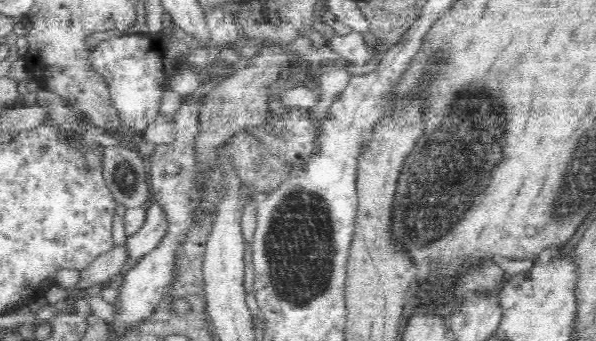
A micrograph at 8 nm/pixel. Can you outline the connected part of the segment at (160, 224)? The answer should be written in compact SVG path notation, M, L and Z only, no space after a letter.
M150 199L143 226L133 236L127 238L132 264L157 249L168 231L167 211L159 201Z

